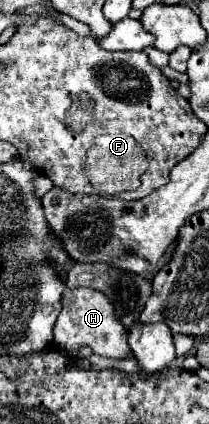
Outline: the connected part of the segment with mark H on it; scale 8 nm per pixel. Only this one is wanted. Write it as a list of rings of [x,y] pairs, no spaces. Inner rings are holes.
[[[88,287],[64,291],[62,313],[54,325],[54,343],[66,353],[74,353],[80,347],[90,347],[92,353],[100,357],[112,357],[112,359],[132,357],[128,345],[128,331],[116,317],[114,305],[104,293]]]

